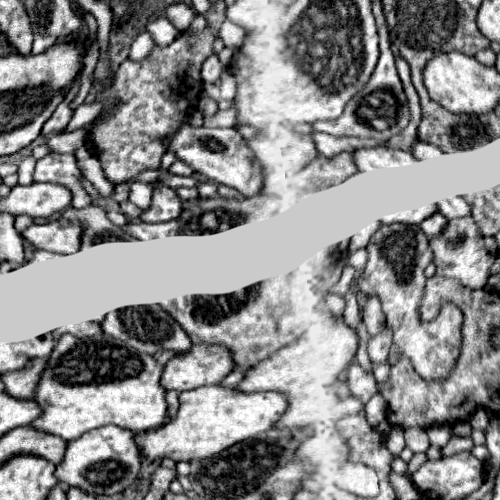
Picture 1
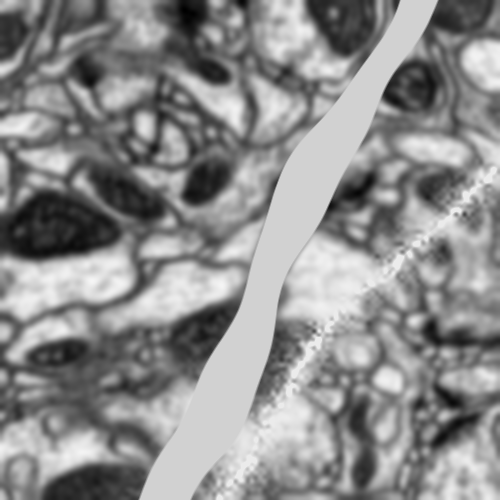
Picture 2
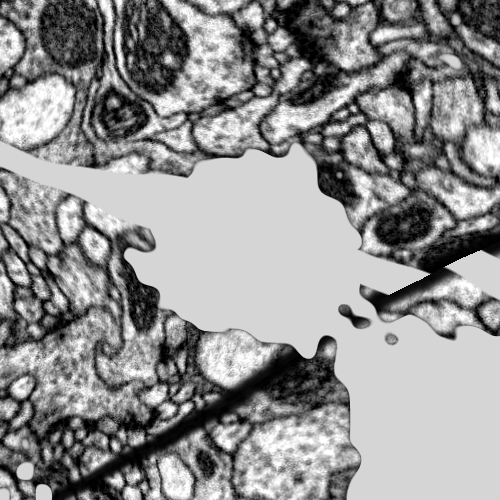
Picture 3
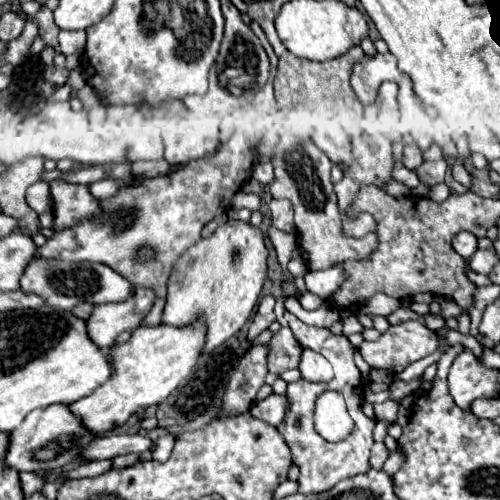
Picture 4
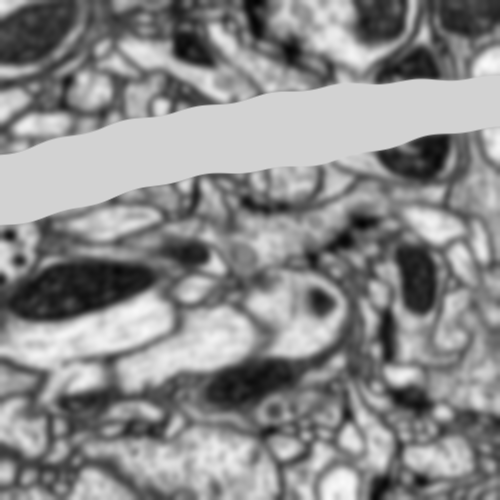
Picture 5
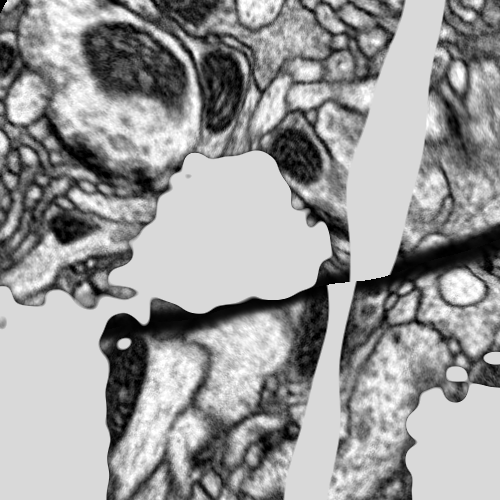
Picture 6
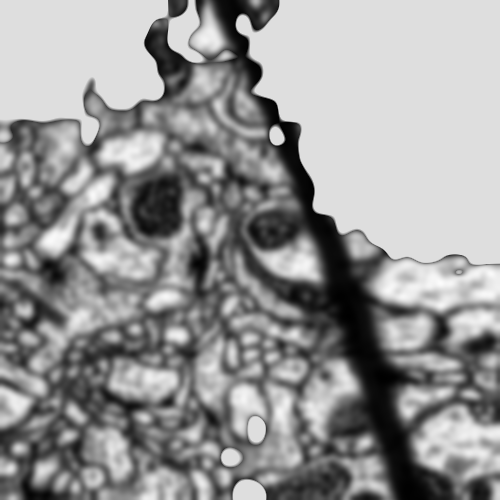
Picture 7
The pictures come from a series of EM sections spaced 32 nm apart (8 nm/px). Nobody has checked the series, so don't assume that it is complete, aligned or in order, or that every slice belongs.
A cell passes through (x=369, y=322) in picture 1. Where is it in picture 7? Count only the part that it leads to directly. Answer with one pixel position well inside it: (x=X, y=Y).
(x=204, y=218)

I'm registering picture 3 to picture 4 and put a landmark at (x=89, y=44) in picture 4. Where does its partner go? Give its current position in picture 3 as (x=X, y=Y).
(x=235, y=30)

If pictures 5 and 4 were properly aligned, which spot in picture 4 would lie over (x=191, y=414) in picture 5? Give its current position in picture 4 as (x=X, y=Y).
(x=175, y=429)

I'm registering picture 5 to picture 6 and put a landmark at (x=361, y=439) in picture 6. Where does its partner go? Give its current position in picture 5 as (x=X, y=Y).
(x=172, y=451)

